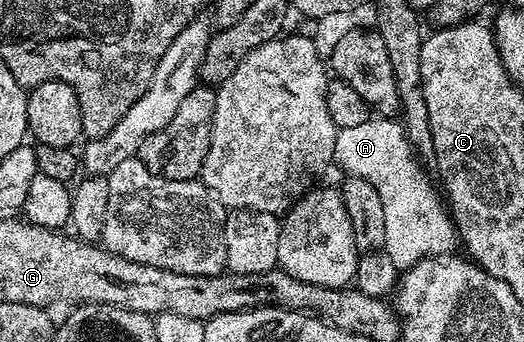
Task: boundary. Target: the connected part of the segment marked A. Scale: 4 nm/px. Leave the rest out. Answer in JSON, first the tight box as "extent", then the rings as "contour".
{"extent":[334,118,457,270],"contour":[[[372,118],[361,126],[349,126],[335,133],[334,163],[348,168],[352,176],[367,179],[381,198],[385,214],[382,251],[393,258],[396,269],[406,270],[430,256],[446,256],[457,244],[454,223],[429,177],[423,173],[420,157],[395,118]]]}

